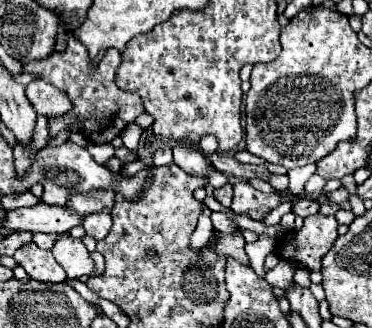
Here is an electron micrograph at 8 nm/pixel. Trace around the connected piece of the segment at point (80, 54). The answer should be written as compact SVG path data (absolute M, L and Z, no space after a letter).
M69 36L67 50L63 54L55 52L51 58L45 58L43 62L23 62L23 72L39 74L43 80L51 82L59 90L65 90L73 102L71 114L65 114L63 118L49 120L49 130L53 136L57 136L59 130L69 128L71 122L75 122L85 134L91 134L91 142L105 144L111 142L115 136L119 136L129 122L133 122L139 114L143 114L143 100L137 94L125 92L115 84L115 74L121 64L121 52L115 48L109 48L103 56L103 60L95 66L89 60L87 48L73 36Z

